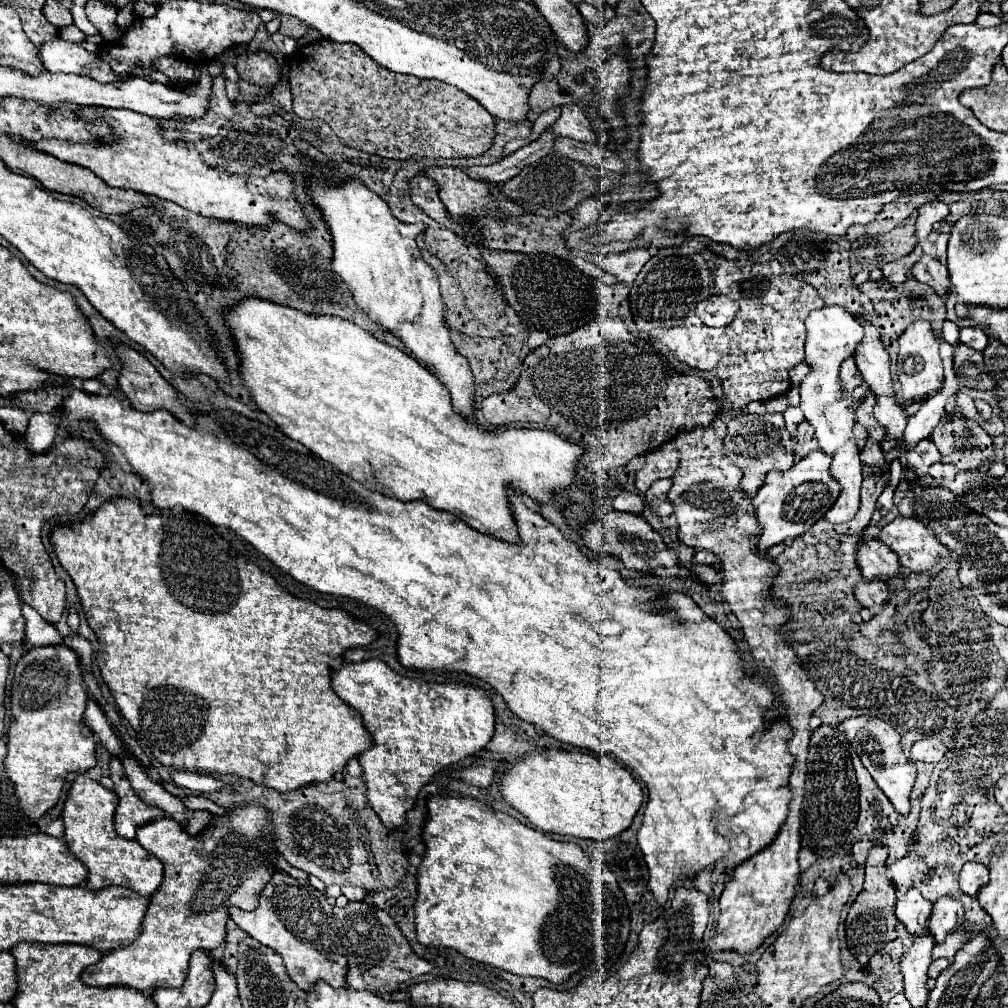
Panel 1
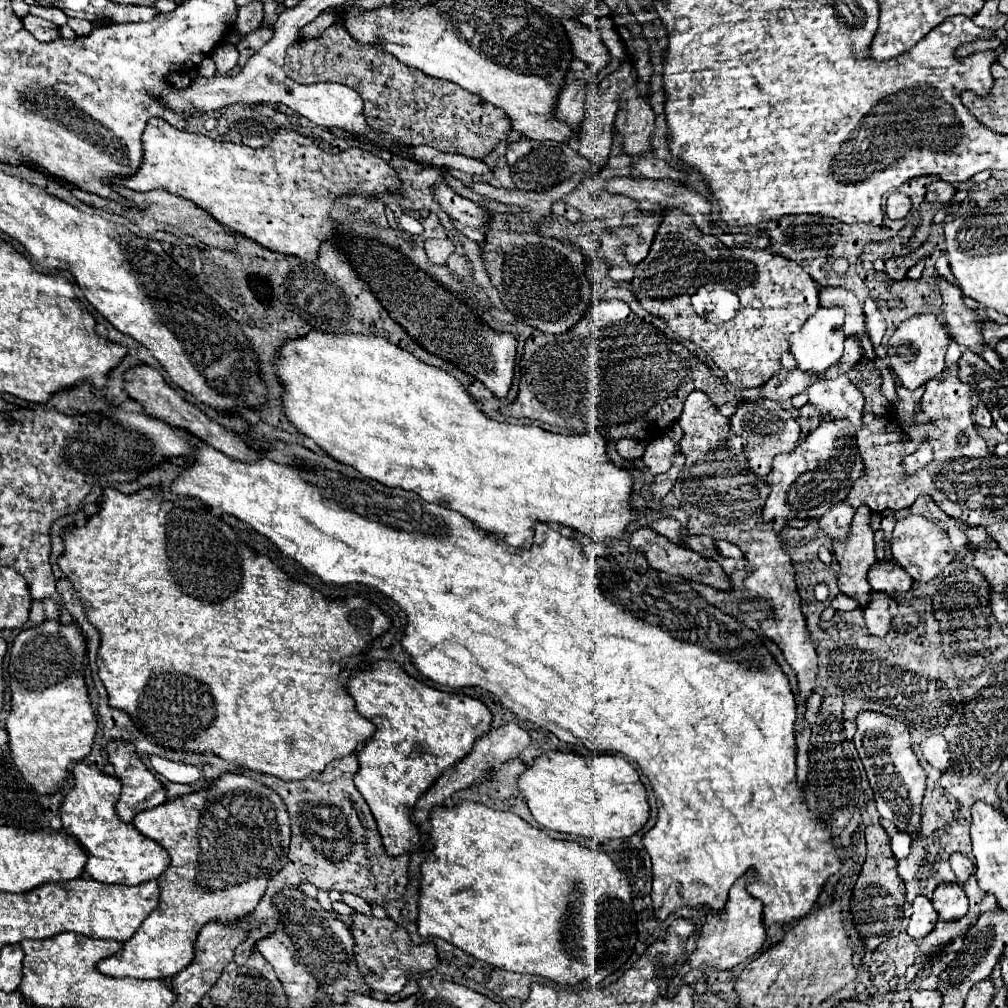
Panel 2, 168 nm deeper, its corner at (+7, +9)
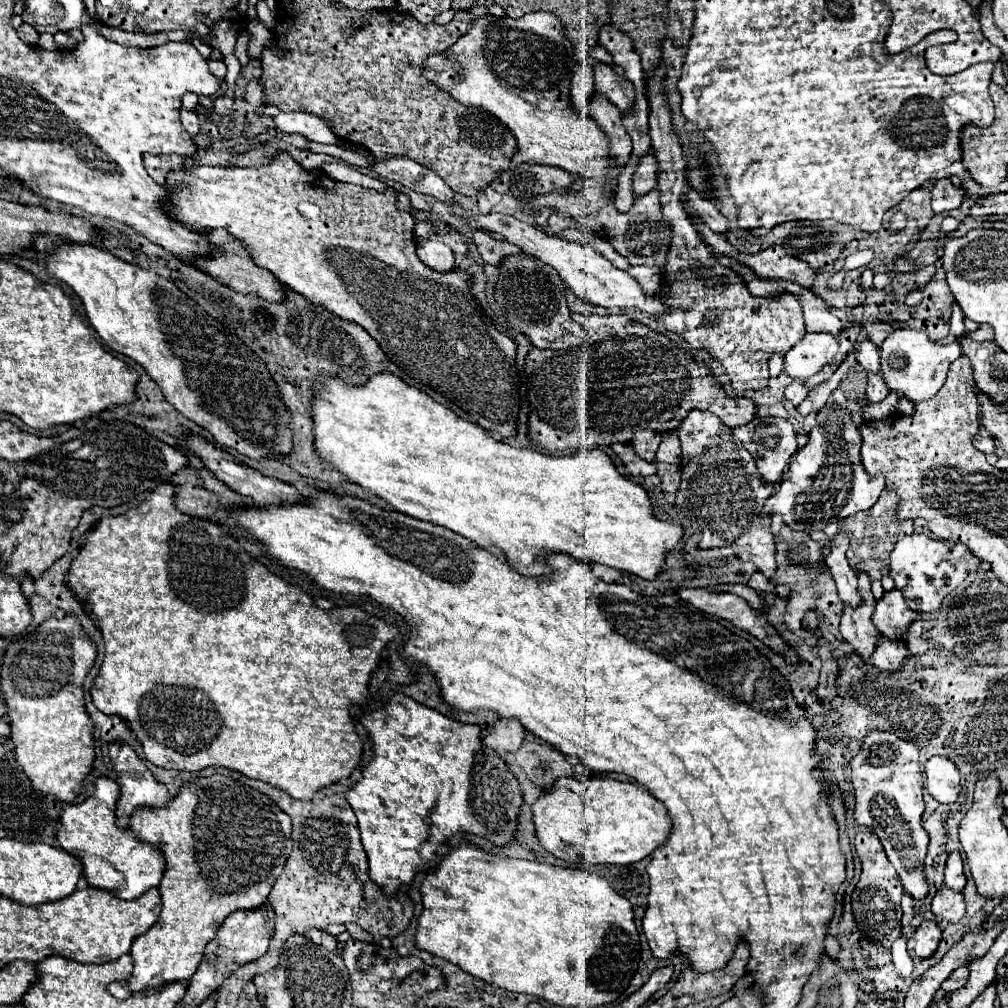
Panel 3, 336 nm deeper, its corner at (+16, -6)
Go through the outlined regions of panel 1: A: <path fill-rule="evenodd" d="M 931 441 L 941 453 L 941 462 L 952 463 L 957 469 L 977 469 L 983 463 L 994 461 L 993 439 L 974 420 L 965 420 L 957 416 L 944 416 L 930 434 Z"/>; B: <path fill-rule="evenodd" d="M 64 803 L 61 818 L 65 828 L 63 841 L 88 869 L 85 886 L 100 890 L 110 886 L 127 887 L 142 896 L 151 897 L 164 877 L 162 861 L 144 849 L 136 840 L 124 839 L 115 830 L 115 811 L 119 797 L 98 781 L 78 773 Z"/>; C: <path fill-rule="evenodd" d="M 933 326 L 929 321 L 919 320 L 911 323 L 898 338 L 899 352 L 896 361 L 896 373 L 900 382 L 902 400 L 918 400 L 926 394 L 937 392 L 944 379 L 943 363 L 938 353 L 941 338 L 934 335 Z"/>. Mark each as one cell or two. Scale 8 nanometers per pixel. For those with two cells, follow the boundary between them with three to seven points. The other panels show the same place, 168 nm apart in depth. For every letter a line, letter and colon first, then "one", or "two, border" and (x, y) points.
A: one
B: one
C: one

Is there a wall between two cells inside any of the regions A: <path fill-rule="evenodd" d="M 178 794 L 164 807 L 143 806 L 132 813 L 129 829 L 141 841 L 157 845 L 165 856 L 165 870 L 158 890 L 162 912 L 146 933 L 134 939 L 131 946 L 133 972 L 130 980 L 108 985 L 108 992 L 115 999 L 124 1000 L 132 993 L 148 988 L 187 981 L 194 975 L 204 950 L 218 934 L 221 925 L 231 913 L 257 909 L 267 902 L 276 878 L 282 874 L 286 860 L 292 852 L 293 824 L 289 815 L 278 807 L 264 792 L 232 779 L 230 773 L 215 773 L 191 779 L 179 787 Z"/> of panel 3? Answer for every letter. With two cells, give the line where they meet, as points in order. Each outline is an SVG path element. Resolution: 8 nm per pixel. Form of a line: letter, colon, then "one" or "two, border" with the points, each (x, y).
A: one

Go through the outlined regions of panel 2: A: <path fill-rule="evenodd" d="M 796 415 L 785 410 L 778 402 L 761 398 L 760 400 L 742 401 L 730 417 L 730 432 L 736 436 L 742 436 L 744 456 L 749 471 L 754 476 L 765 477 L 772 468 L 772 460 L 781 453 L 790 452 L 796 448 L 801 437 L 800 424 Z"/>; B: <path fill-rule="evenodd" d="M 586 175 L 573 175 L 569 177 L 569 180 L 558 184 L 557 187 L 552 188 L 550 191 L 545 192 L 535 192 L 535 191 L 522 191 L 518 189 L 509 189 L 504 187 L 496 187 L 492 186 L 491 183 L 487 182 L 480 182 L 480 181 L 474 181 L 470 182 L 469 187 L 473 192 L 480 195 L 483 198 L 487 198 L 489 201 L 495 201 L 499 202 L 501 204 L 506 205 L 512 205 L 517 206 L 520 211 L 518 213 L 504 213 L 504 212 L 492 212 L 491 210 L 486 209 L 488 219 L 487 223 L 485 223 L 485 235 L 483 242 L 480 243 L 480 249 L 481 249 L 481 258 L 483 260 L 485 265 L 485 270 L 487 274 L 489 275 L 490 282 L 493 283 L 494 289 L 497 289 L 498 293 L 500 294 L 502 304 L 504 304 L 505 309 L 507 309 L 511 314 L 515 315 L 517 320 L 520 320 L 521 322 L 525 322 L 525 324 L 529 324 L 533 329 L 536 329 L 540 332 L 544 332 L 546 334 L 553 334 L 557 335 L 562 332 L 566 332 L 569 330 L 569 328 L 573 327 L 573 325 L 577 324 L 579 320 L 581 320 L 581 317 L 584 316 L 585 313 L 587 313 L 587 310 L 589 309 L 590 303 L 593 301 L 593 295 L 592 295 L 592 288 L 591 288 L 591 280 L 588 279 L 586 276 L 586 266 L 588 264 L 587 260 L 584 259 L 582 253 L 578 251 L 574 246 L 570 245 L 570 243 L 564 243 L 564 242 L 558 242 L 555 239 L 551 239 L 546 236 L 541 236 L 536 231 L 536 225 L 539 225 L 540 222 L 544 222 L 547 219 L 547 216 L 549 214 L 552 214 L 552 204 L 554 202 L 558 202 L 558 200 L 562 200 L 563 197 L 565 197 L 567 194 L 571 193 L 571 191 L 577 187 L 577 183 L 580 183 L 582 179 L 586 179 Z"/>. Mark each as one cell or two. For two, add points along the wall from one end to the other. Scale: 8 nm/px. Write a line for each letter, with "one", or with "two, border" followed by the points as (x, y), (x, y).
A: one
B: one

